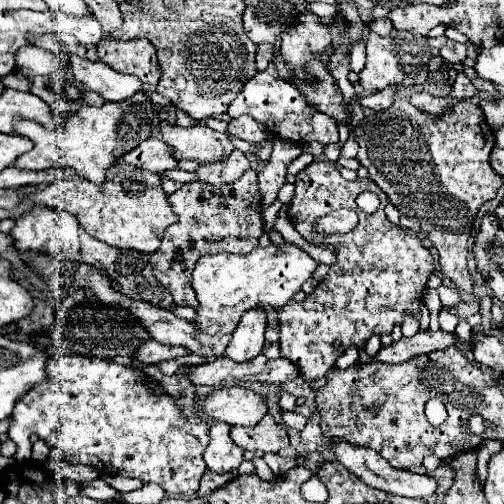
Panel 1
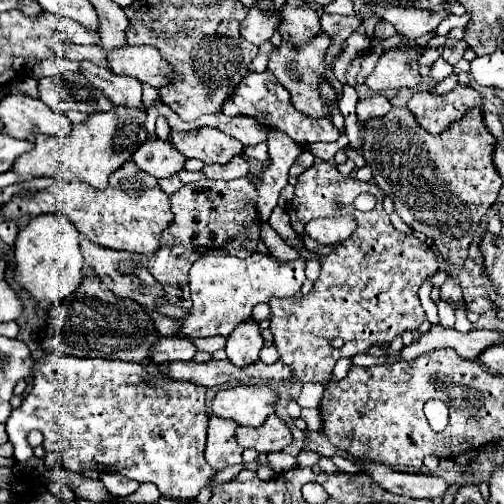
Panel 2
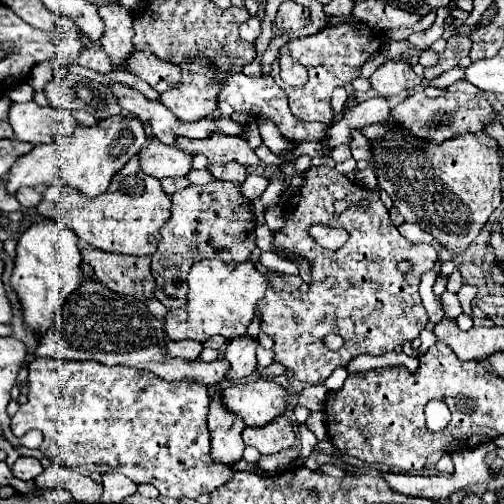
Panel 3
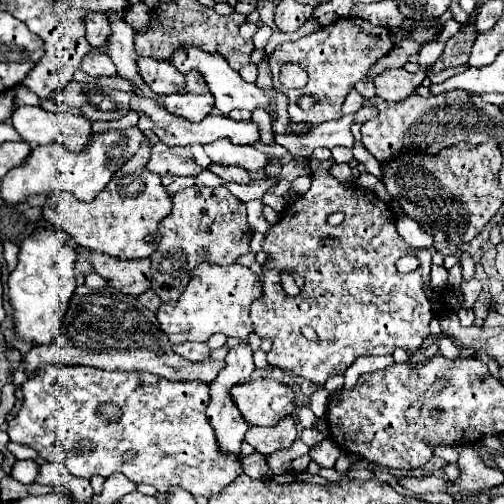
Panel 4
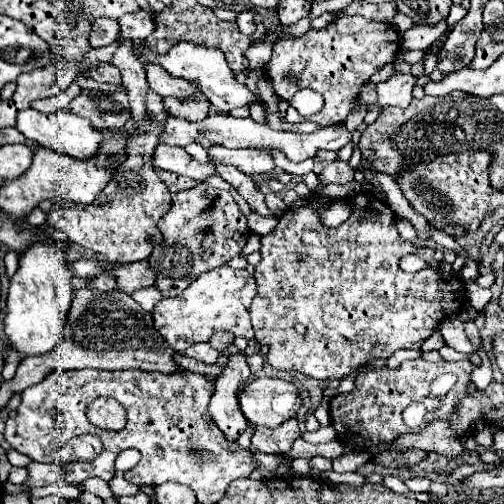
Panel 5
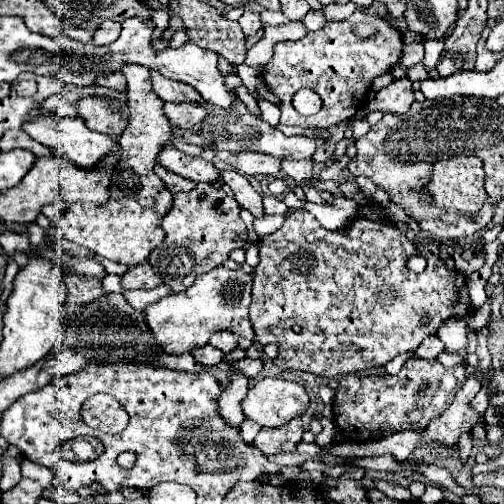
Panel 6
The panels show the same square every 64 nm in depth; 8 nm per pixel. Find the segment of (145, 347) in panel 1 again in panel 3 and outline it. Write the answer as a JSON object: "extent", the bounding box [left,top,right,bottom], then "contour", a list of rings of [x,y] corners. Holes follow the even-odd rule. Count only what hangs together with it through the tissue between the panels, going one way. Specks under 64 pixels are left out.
{"extent":[166,340,202,360],"contour":[[[166,340],[166,352],[172,358],[184,358],[184,360],[196,360],[198,354],[202,352],[202,344],[194,340]]]}

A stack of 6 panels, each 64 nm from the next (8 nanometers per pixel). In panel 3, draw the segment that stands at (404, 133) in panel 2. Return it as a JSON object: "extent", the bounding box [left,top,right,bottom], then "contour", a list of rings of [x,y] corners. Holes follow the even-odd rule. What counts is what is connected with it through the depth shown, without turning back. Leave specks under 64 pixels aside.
{"extent":[370,132,502,254],"contour":[[[388,132],[380,140],[380,148],[370,146],[370,150],[378,188],[390,194],[394,208],[406,222],[416,222],[452,254],[466,252],[502,202],[500,150],[498,142],[486,132],[466,132],[442,144],[416,140],[408,132]]]}

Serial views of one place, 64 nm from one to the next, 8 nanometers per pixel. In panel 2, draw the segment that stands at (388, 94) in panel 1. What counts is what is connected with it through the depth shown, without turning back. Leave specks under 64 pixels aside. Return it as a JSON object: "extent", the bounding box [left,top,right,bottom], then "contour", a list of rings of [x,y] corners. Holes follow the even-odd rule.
{"extent":[356,94,390,124],"contour":[[[372,94],[364,100],[358,100],[356,104],[356,114],[358,114],[360,124],[364,124],[368,118],[384,116],[388,110],[390,110],[390,100],[382,94]]]}

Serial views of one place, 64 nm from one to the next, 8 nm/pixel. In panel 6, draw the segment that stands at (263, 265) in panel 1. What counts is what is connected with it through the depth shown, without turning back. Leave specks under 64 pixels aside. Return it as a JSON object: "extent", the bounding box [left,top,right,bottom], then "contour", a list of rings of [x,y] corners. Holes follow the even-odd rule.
{"extent":[146,266,254,354],"contour":[[[222,266],[202,274],[188,290],[180,292],[180,294],[170,294],[154,304],[150,304],[146,308],[146,322],[150,326],[150,330],[154,332],[158,344],[164,348],[164,352],[168,354],[184,354],[194,350],[196,346],[204,346],[210,336],[218,330],[230,330],[242,338],[254,340],[254,332],[252,332],[252,324],[248,318],[248,306],[252,300],[252,276],[246,274],[244,270],[226,270]]]}

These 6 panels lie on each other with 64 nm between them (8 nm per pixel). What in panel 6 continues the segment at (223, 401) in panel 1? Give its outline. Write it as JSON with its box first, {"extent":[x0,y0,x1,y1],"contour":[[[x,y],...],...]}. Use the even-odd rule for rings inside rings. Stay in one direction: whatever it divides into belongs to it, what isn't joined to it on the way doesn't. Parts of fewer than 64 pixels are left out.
{"extent":[242,378,308,428],"contour":[[[262,378],[248,388],[242,402],[246,418],[260,426],[276,428],[298,418],[308,408],[308,394],[296,382],[284,378]]]}

